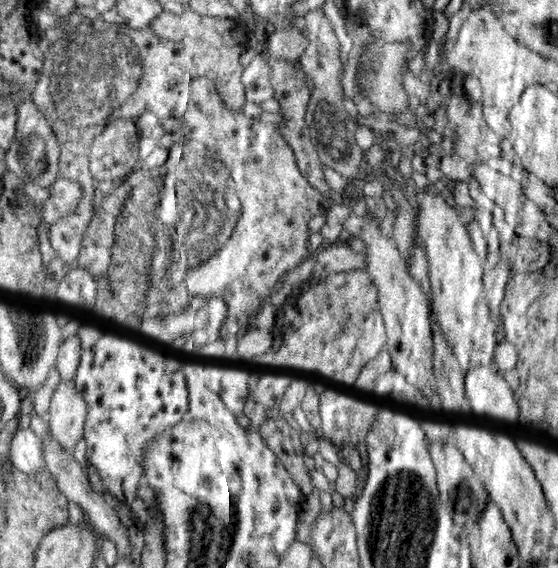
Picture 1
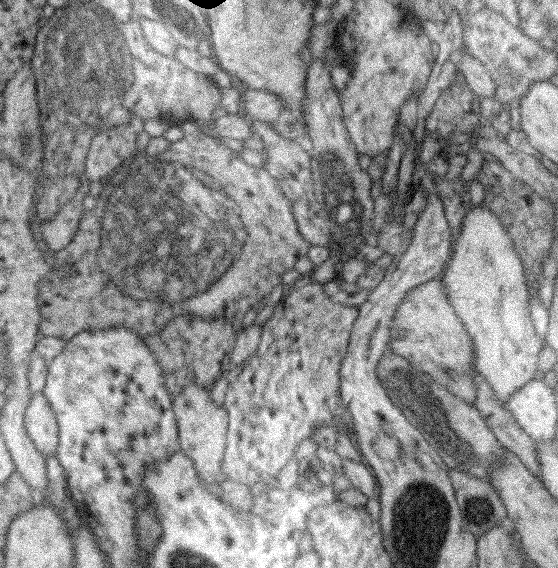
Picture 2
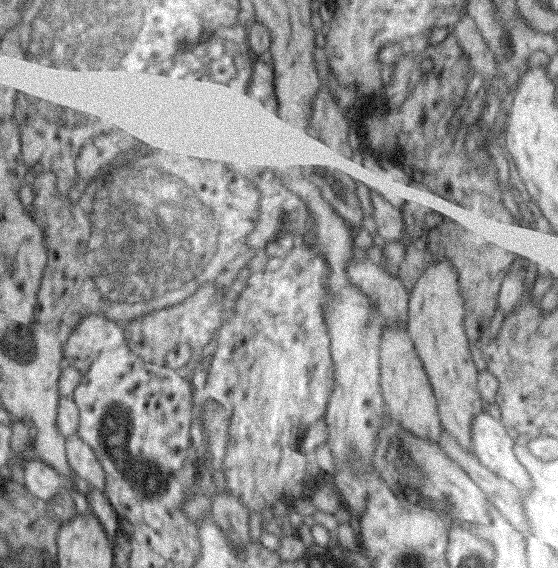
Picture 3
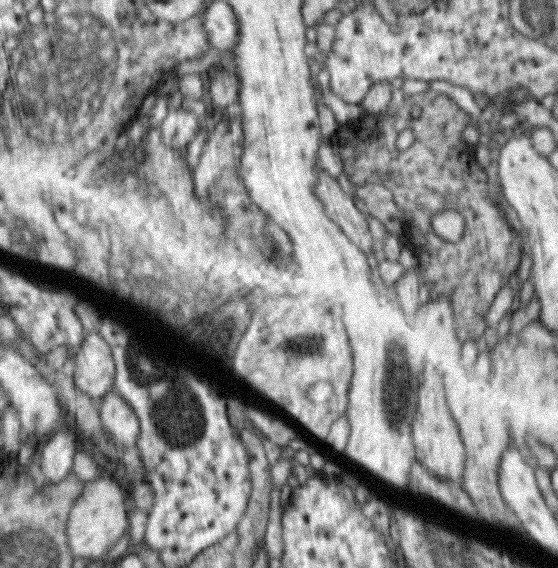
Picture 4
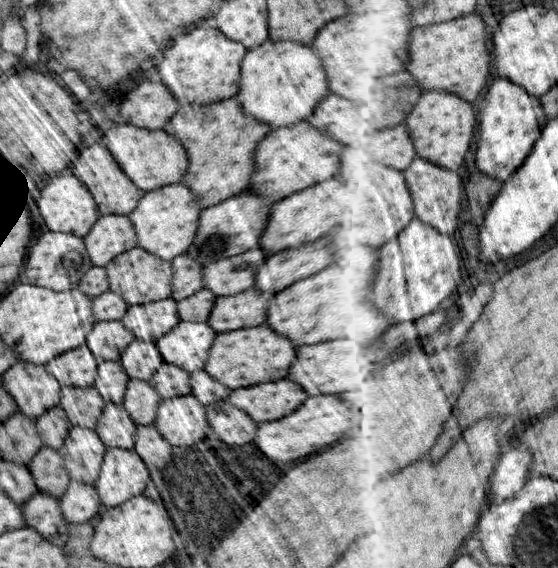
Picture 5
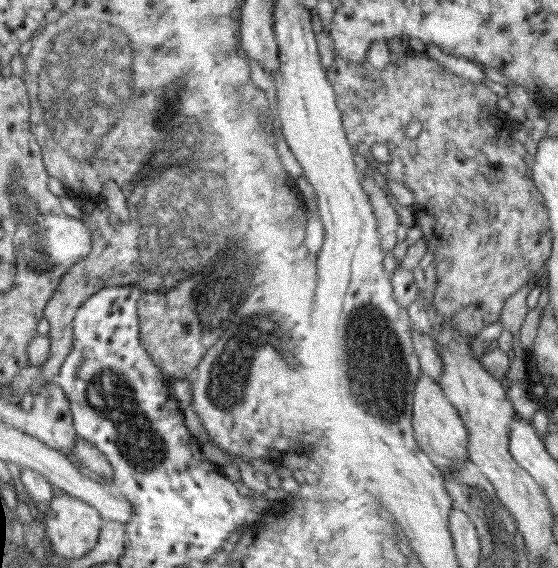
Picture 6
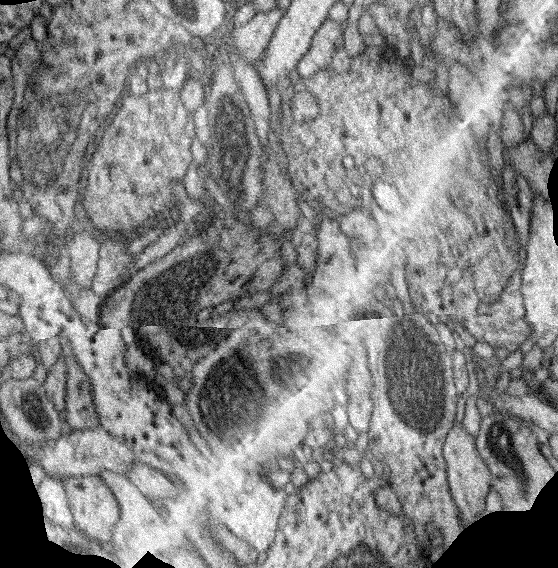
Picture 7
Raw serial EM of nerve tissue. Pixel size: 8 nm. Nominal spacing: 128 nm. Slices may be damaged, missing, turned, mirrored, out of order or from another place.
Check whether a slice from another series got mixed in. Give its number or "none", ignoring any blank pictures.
5

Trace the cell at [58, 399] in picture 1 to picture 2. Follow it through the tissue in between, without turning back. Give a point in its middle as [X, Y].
[40, 425]

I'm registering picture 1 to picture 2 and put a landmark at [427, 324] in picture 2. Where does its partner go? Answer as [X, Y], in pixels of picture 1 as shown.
[411, 339]

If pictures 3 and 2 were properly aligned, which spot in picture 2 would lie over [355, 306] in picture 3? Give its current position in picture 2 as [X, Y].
[343, 324]

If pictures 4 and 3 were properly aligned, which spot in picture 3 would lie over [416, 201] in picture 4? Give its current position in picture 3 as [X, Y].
[420, 184]

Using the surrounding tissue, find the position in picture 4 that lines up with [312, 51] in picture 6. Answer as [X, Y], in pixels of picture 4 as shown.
[300, 80]

